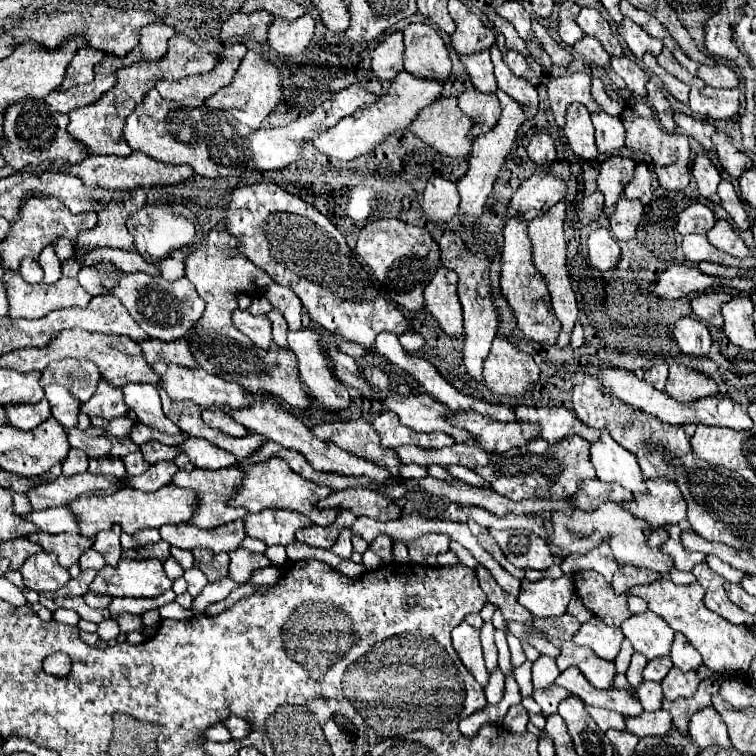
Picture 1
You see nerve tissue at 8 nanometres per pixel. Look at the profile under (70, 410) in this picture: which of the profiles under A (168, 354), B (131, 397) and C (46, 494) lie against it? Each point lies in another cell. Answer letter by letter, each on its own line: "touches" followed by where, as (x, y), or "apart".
A: apart
B: apart
C: apart

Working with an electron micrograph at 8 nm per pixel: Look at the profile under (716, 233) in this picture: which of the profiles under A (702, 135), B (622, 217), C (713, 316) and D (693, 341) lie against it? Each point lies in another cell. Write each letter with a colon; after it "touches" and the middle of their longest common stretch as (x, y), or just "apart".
A: apart
B: apart
C: apart
D: apart

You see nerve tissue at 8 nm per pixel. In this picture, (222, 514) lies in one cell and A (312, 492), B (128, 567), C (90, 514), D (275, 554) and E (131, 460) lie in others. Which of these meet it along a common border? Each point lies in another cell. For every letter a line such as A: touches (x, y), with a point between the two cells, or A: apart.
A: touches (233, 488)
B: apart
C: touches (195, 497)
D: apart
E: apart

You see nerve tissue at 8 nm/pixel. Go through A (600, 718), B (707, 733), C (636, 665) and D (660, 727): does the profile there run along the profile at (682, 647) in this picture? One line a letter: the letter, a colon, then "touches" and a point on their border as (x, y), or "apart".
A: apart
B: apart
C: apart
D: apart

